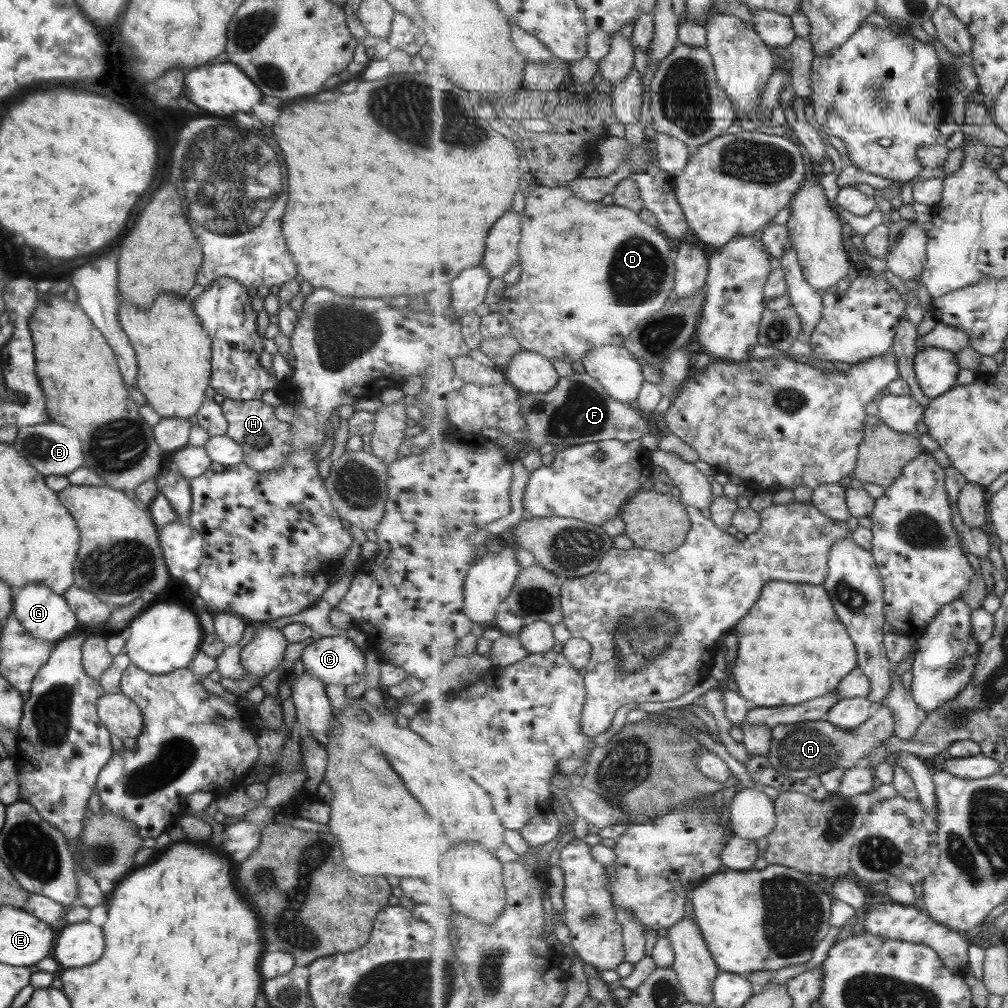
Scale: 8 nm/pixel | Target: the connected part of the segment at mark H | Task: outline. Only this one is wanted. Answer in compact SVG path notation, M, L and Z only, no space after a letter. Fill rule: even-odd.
M223 399L220 409L226 420L226 432L233 442L242 448L242 461L257 472L277 470L286 463L290 453L290 426L274 415L275 406L265 404L261 399L236 401Z

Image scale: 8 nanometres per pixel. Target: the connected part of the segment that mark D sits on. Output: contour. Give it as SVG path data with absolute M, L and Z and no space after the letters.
M538 184L533 191L525 196L525 212L522 215L521 228L522 239L519 248L521 254L520 270L523 270L523 276L521 276L523 280L513 288L513 294L511 294L511 288L505 290L505 296L501 300L501 314L510 322L512 328L510 334L520 342L522 350L542 354L552 361L554 358L566 360L579 367L581 360L590 353L592 348L600 348L606 344L624 345L626 338L638 328L640 322L670 305L669 294L671 294L671 290L675 289L677 283L674 243L658 226L653 227L651 224L643 222L639 218L638 211L615 203L605 205L601 201L587 202L575 195L567 185L550 187Z

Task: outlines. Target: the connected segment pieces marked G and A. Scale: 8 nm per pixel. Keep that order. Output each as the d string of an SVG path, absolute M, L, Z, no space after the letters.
M27 583L18 589L13 589L11 616L31 636L31 638L55 644L59 639L69 636L80 627L74 612L64 599L43 583Z
M885 704L877 706L872 717L857 730L843 730L825 718L779 725L772 730L773 739L768 757L773 769L785 776L797 780L820 777L835 768L851 769L862 766L876 748L881 748L883 742L894 735L895 730L896 722L892 710Z

